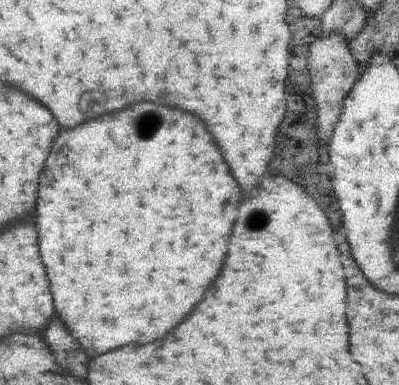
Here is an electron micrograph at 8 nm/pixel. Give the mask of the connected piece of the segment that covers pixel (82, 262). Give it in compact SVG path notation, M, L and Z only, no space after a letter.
M141 103L141 105L135 105L133 109L123 109L115 115L103 115L75 129L59 133L59 137L55 139L53 151L49 153L41 172L36 201L37 209L35 209L37 211L35 229L39 235L41 261L47 269L47 277L51 283L49 287L53 293L55 313L67 325L69 333L81 343L87 357L103 355L103 353L109 353L129 343L139 343L141 337L145 337L145 343L163 339L167 333L175 329L175 325L183 321L185 315L191 313L191 309L203 299L205 289L219 275L219 269L227 257L227 239L237 219L237 209L241 201L243 201L243 193L237 181L233 179L227 163L223 161L223 155L219 147L215 145L211 133L207 133L205 125L195 115L189 115L181 109L169 109L169 107L155 105L155 103Z

